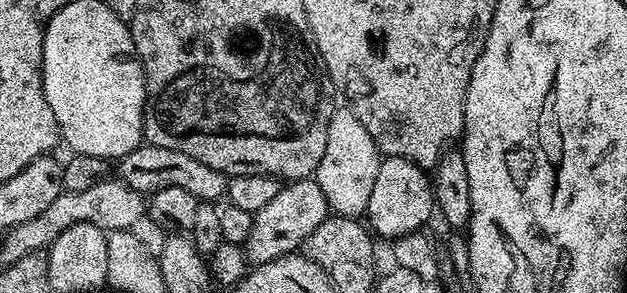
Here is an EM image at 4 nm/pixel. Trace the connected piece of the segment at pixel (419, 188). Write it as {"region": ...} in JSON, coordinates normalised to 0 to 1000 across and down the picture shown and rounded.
{"region":[[[611,532],[581,730],[589,778],[604,812],[609,805],[633,816],[652,795],[668,792],[675,778],[673,765],[686,737],[694,737],[694,727],[692,635],[681,580],[643,536]]]}

